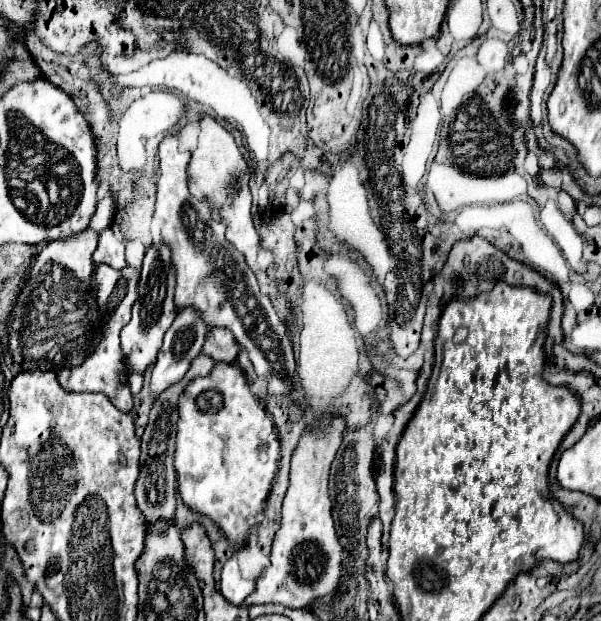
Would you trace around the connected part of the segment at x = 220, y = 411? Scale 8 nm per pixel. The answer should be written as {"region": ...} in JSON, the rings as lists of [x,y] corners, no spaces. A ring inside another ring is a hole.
{"region":[[[215,363],[209,375],[193,379],[179,399],[177,421],[177,449],[173,465],[177,471],[179,495],[183,503],[201,515],[211,517],[231,543],[247,543],[255,531],[257,515],[263,511],[267,493],[279,467],[279,435],[263,401],[255,397],[243,371],[235,363]]]}

